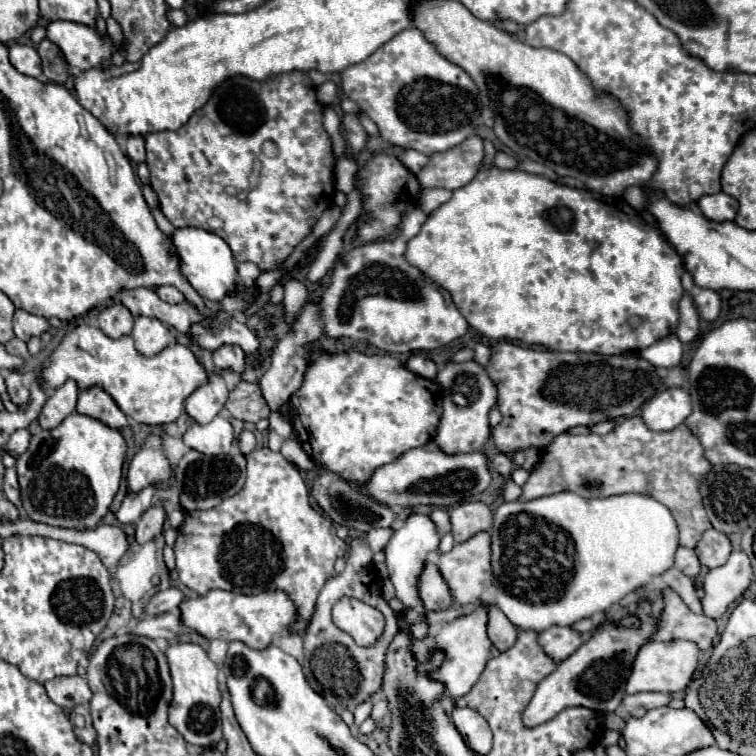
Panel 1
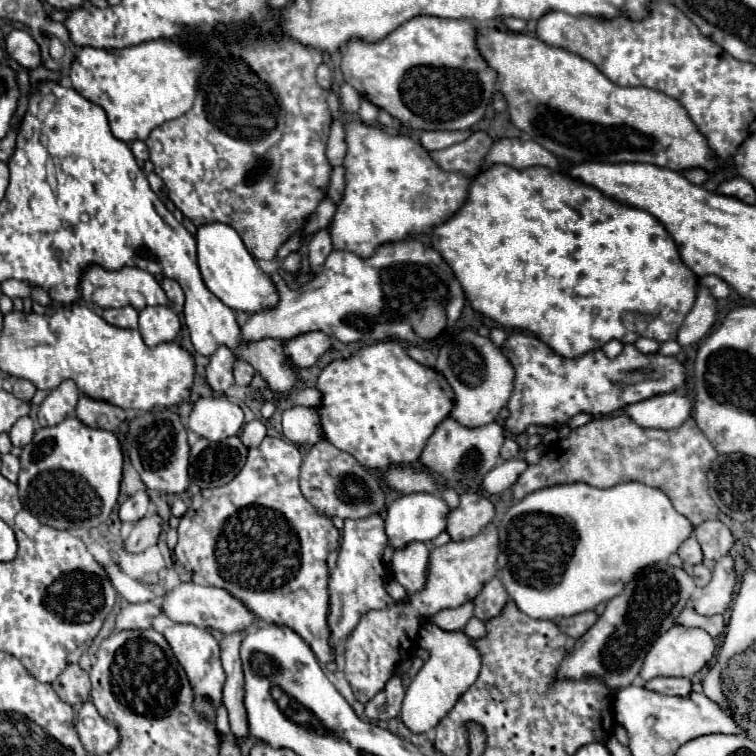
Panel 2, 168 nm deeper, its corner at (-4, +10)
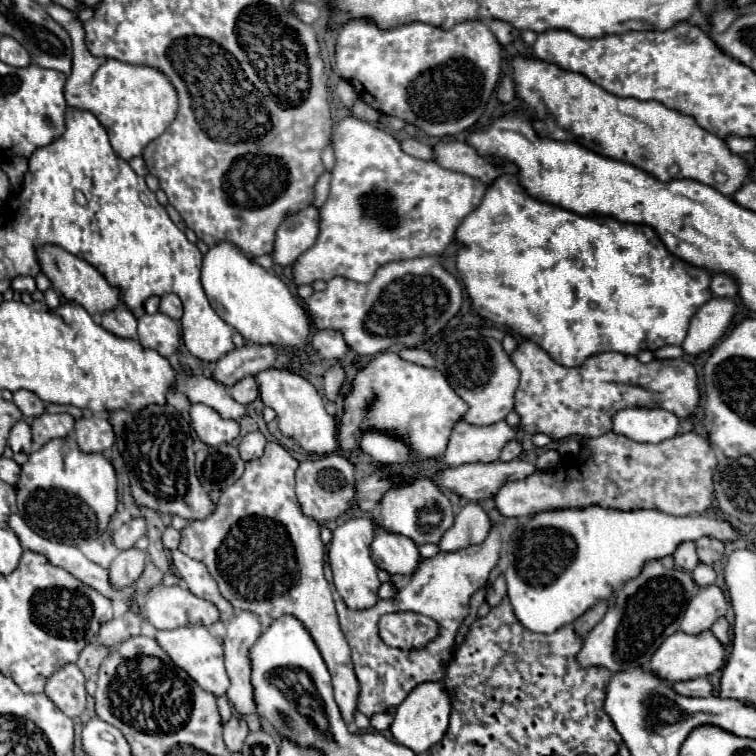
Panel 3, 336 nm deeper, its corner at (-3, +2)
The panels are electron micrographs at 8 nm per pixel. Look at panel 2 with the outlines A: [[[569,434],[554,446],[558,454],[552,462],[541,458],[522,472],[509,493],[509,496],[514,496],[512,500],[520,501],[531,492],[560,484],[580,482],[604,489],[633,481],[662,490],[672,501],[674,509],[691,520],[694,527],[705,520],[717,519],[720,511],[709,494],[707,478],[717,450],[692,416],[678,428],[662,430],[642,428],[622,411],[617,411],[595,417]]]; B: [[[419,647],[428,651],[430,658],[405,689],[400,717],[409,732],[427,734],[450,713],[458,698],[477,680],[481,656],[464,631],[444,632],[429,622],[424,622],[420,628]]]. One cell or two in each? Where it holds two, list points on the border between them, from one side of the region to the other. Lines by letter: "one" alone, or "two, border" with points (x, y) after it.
A: one
B: one

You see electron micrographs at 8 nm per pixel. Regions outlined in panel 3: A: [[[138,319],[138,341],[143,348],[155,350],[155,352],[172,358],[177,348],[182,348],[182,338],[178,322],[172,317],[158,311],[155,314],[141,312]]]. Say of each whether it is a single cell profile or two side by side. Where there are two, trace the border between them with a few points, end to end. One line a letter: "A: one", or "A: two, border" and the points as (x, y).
A: one

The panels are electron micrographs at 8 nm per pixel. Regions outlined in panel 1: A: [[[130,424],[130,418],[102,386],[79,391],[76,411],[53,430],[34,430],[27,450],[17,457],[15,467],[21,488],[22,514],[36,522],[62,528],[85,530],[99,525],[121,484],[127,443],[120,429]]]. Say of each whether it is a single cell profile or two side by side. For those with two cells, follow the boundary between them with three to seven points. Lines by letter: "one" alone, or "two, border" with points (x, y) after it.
A: two, border (76, 411), (95, 417), (111, 428), (119, 429)

